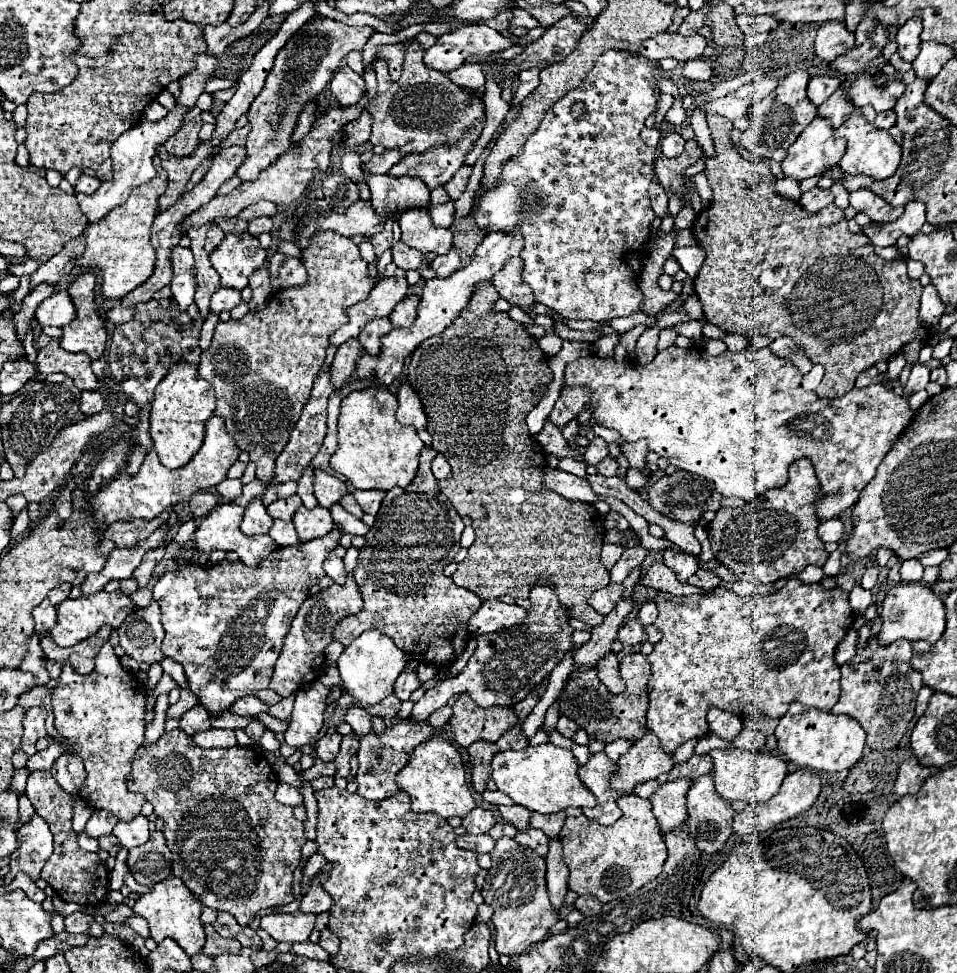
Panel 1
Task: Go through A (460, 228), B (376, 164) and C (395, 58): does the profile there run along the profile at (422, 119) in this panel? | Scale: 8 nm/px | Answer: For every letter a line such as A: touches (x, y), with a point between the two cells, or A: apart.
A: apart
B: touches (396, 150)
C: touches (402, 66)

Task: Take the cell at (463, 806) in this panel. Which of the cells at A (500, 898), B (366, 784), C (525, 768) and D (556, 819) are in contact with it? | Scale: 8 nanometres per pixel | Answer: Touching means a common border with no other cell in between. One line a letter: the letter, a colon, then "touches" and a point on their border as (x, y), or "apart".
A: apart
B: touches (413, 752)
C: apart
D: apart

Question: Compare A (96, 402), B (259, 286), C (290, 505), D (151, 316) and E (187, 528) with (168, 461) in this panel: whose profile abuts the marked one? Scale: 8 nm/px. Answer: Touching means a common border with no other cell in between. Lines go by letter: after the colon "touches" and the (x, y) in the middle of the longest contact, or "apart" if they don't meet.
A: apart
B: apart
C: apart
D: touches (162, 378)
E: apart

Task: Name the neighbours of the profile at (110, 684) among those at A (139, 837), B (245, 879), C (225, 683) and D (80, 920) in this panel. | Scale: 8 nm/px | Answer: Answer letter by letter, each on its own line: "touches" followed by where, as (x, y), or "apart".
A: touches (131, 819)
B: touches (130, 774)
C: apart
D: apart

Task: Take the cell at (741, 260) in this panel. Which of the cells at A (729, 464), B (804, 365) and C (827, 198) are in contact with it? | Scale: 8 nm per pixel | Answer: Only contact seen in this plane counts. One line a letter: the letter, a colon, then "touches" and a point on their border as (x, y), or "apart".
A: touches (831, 398)
B: touches (798, 345)
C: touches (812, 213)

